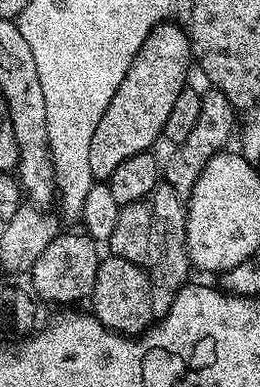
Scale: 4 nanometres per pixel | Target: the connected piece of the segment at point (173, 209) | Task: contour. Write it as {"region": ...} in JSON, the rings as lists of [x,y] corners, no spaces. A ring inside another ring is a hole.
{"region":[[[160,183],[156,185],[149,198],[153,227],[149,235],[151,249],[147,253],[145,268],[149,279],[149,303],[152,314],[162,315],[173,303],[176,291],[188,284],[187,272],[192,272],[191,260],[187,257],[187,211],[180,194],[172,185]]]}

